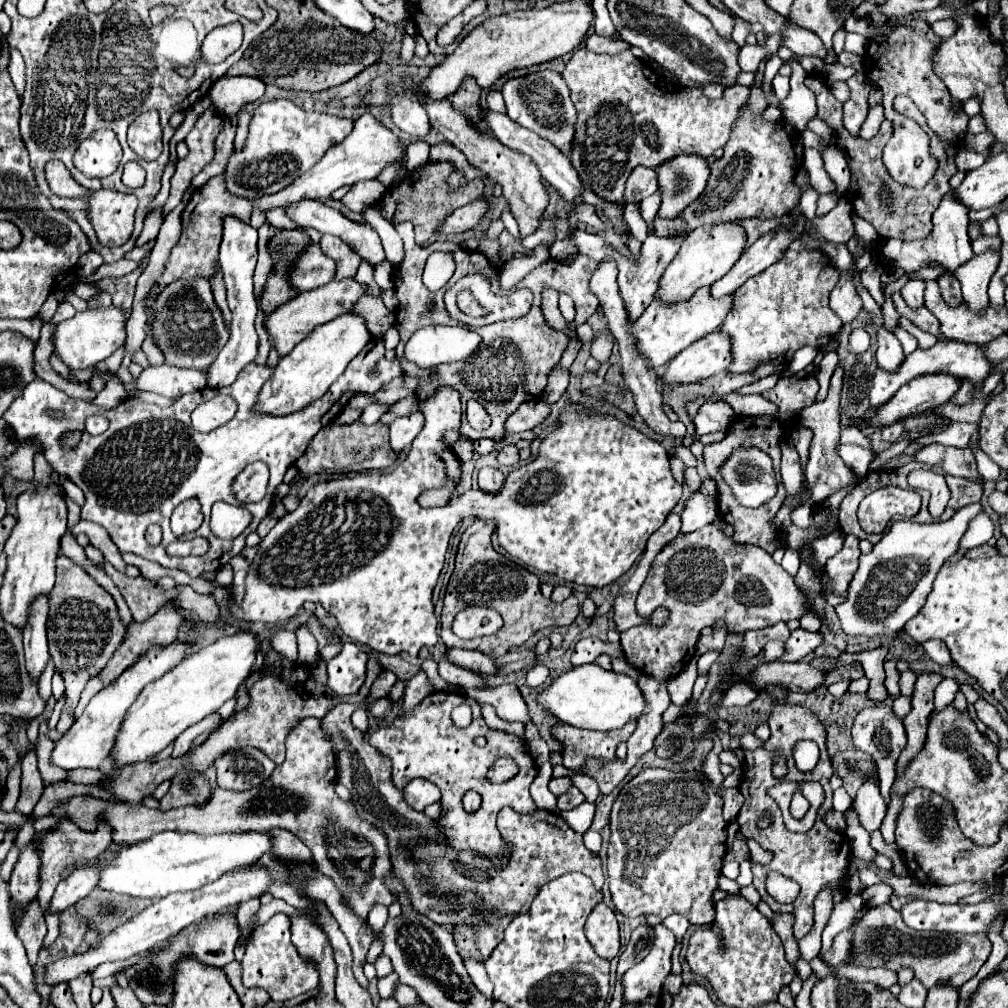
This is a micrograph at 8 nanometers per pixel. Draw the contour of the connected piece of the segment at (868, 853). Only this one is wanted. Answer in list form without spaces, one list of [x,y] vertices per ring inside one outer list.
[[[848,810],[848,830],[846,830],[846,836],[850,838],[850,844],[852,844],[852,852],[864,860],[870,860],[872,856],[876,856],[876,850],[870,848],[870,836],[868,832],[860,826],[858,818],[856,818],[856,812]]]

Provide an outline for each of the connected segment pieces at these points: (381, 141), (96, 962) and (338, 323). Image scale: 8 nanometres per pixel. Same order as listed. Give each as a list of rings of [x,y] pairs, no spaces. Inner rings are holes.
[[[366,112],[354,122],[354,130],[348,134],[348,138],[344,138],[340,144],[334,144],[312,170],[308,170],[304,176],[300,176],[288,188],[280,190],[272,196],[258,198],[254,206],[266,214],[272,208],[286,208],[288,204],[294,204],[298,200],[328,198],[334,190],[338,190],[342,186],[352,186],[360,180],[376,178],[384,170],[386,164],[402,158],[404,154],[406,154],[406,148],[398,142],[398,138],[388,128],[384,128],[370,112]]]
[[[244,868],[240,872],[228,872],[222,878],[218,878],[216,882],[206,884],[200,890],[172,894],[172,896],[162,898],[160,902],[156,900],[146,910],[142,910],[140,914],[132,916],[126,924],[120,924],[114,932],[104,936],[98,944],[94,944],[84,954],[78,954],[74,958],[60,958],[60,960],[48,964],[46,970],[44,970],[44,982],[50,984],[50,986],[56,986],[60,982],[70,982],[80,974],[94,972],[104,962],[118,962],[118,960],[126,960],[126,958],[130,958],[134,954],[146,952],[154,944],[160,944],[160,942],[168,940],[170,936],[174,936],[182,928],[186,928],[188,924],[192,924],[192,922],[196,922],[196,920],[200,920],[204,916],[214,916],[218,912],[226,912],[226,910],[234,908],[236,904],[240,904],[244,900],[258,898],[258,896],[266,894],[266,890],[268,890],[268,886],[272,882],[274,882],[272,876],[264,868],[260,868],[260,870],[258,868]]]
[[[354,312],[342,314],[340,318],[318,326],[312,334],[306,336],[296,348],[284,356],[278,366],[274,368],[272,376],[264,382],[264,388],[258,392],[258,402],[252,408],[260,414],[272,416],[286,416],[306,408],[310,402],[318,400],[328,392],[332,382],[346,370],[350,360],[370,342],[370,332],[360,316]]]

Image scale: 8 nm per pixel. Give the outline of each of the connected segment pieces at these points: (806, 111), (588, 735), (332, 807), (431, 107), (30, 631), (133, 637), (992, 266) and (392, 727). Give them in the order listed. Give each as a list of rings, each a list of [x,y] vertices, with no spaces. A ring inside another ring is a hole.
[[[790,62],[792,78],[790,78],[790,92],[784,100],[780,100],[782,116],[788,124],[792,124],[798,132],[808,128],[808,122],[816,116],[816,100],[814,94],[804,86],[806,72],[800,64]]]
[[[630,720],[620,730],[610,732],[592,732],[580,730],[567,724],[558,724],[551,730],[552,735],[564,744],[562,764],[574,774],[582,774],[582,768],[590,758],[604,762],[616,760],[616,746],[626,742],[636,728],[636,720]]]
[[[302,720],[286,738],[286,760],[280,764],[264,784],[256,788],[234,792],[216,788],[212,798],[204,806],[186,806],[172,810],[150,810],[142,804],[114,804],[108,800],[96,800],[88,796],[70,796],[52,814],[70,816],[74,824],[80,824],[86,832],[96,828],[96,820],[108,820],[112,824],[114,844],[134,844],[146,840],[164,830],[174,832],[244,832],[244,830],[268,830],[284,828],[294,832],[310,850],[318,864],[318,870],[334,880],[340,888],[346,904],[360,920],[366,920],[370,908],[378,902],[390,906],[396,896],[384,886],[384,876],[390,872],[390,850],[386,836],[366,820],[360,818],[352,802],[342,800],[336,792],[336,756],[332,742],[322,732],[322,720]]]
[[[424,100],[422,106],[426,108],[426,112],[430,116],[432,128],[438,130],[450,144],[454,144],[466,156],[468,164],[472,164],[474,168],[488,174],[490,178],[494,178],[504,188],[504,198],[510,204],[512,216],[518,222],[520,236],[522,238],[530,236],[540,226],[540,216],[546,210],[548,200],[550,200],[536,164],[532,160],[528,160],[528,156],[524,156],[522,152],[504,148],[504,144],[500,144],[492,134],[478,132],[464,114],[460,114],[452,108],[452,104],[448,100],[438,100],[438,102]]]
[[[40,596],[30,606],[30,620],[24,628],[24,652],[26,668],[32,680],[40,680],[48,664],[48,642],[46,642],[46,616],[48,616],[48,598]]]
[[[166,604],[164,608],[160,608],[160,612],[156,612],[156,614],[154,614],[150,620],[146,620],[144,624],[132,622],[132,624],[128,626],[128,636],[126,636],[124,644],[120,646],[120,650],[114,654],[114,658],[108,662],[108,666],[106,666],[98,676],[94,676],[94,678],[86,684],[86,688],[84,688],[84,692],[82,692],[82,698],[80,698],[80,702],[78,702],[76,710],[74,710],[74,720],[80,718],[80,714],[84,712],[84,708],[88,706],[88,702],[90,702],[90,698],[92,698],[94,694],[98,694],[102,688],[106,688],[108,684],[112,684],[126,668],[130,668],[130,664],[136,664],[136,660],[138,660],[144,652],[148,652],[148,648],[154,648],[156,644],[172,644],[174,638],[176,638],[176,634],[178,634],[178,628],[180,628],[182,624],[184,624],[184,616],[178,612],[178,608],[176,608],[174,604]]]
[[[986,250],[978,256],[972,256],[972,260],[964,262],[960,268],[956,268],[952,274],[962,284],[962,296],[966,304],[974,312],[982,312],[988,306],[988,284],[994,276],[996,268],[1000,264],[1000,252]]]
[[[436,690],[412,710],[404,710],[402,716],[396,716],[390,724],[380,726],[376,732],[372,732],[368,742],[380,754],[392,760],[392,782],[398,790],[404,790],[404,786],[414,778],[428,780],[440,788],[442,814],[438,820],[438,842],[454,846],[456,850],[470,850],[490,858],[496,856],[504,860],[504,864],[508,862],[508,846],[504,844],[496,828],[496,814],[504,806],[510,806],[522,814],[530,814],[536,810],[536,804],[528,790],[534,780],[534,760],[524,754],[518,736],[488,728],[478,702],[474,702],[472,698],[466,698],[456,692]],[[458,704],[468,704],[472,708],[472,724],[466,728],[456,728],[450,720],[450,712]],[[476,736],[486,736],[488,744],[484,748],[478,748],[472,742],[472,738]],[[496,756],[510,756],[520,766],[520,772],[504,784],[490,784],[486,780],[486,772],[496,760]],[[468,790],[476,790],[482,796],[480,810],[472,814],[462,808],[462,796]]]

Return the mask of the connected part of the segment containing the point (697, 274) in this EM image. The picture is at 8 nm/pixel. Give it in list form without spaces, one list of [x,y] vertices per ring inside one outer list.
[[[726,222],[718,226],[700,226],[694,232],[690,232],[680,246],[680,252],[676,254],[676,260],[668,264],[664,270],[664,276],[660,278],[660,288],[656,290],[658,300],[662,304],[676,304],[692,298],[692,294],[702,286],[712,286],[716,280],[720,280],[740,258],[744,248],[744,230],[738,224]]]

